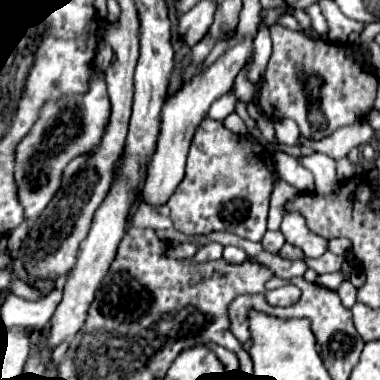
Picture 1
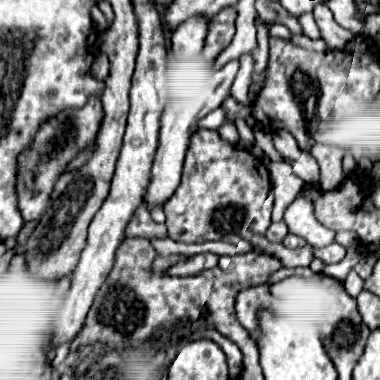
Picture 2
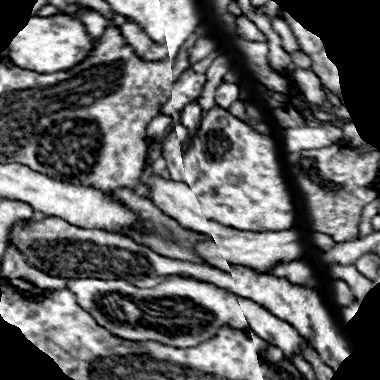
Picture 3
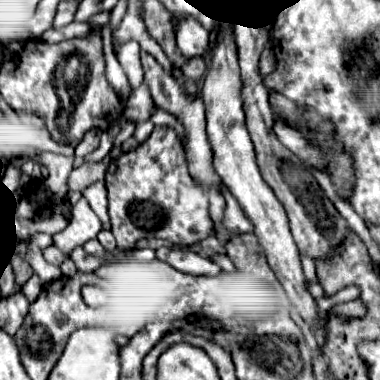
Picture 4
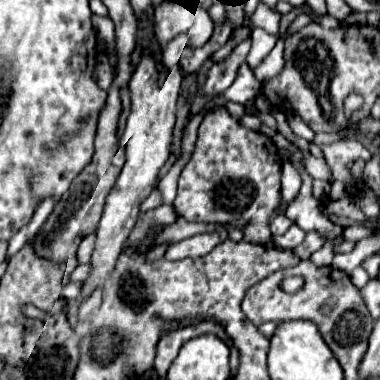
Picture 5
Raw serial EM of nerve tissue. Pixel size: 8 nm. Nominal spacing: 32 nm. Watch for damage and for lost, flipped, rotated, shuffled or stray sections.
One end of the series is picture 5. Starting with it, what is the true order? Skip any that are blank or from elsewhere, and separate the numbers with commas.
5, 4, 2, 1, 3

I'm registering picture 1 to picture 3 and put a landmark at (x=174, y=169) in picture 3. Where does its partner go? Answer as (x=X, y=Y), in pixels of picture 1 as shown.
(x=176, y=208)

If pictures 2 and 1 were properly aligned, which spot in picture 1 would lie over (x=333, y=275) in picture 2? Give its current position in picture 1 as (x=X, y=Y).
(x=329, y=284)

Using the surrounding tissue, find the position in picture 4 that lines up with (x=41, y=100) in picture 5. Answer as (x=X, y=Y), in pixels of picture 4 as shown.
(x=325, y=88)

